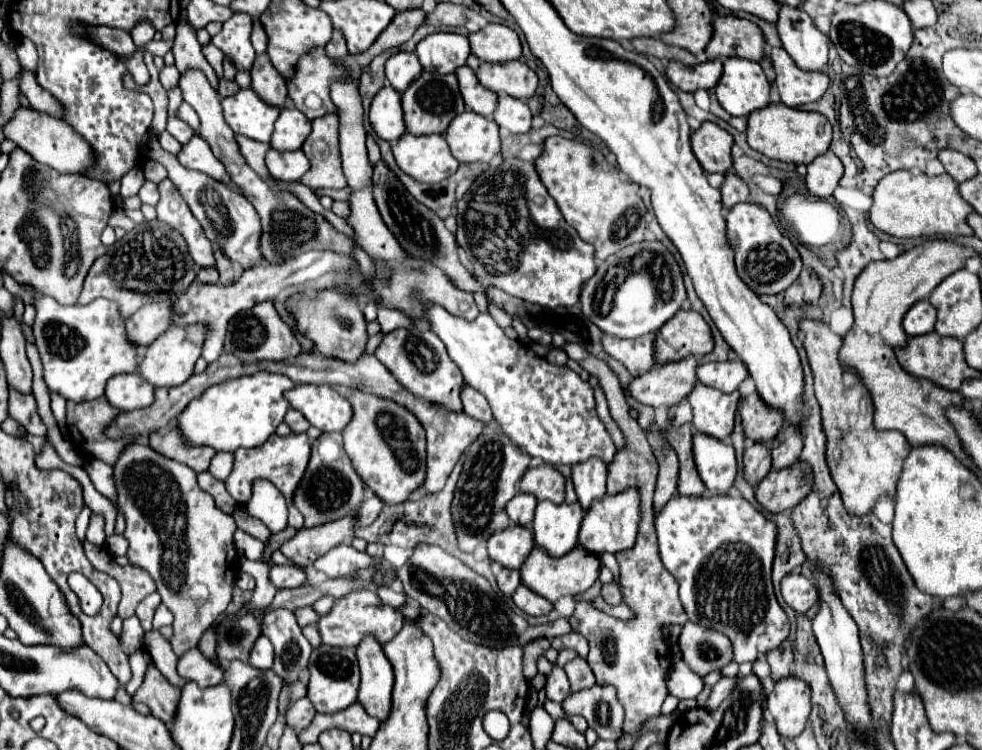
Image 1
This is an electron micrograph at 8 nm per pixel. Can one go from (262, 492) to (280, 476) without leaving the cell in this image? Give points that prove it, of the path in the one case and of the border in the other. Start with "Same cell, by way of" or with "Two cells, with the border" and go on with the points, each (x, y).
Two cells, with the border (241, 506), (251, 500), (253, 486), (256, 481), (260, 479), (268, 480), (285, 497), (288, 508), (286, 525)

